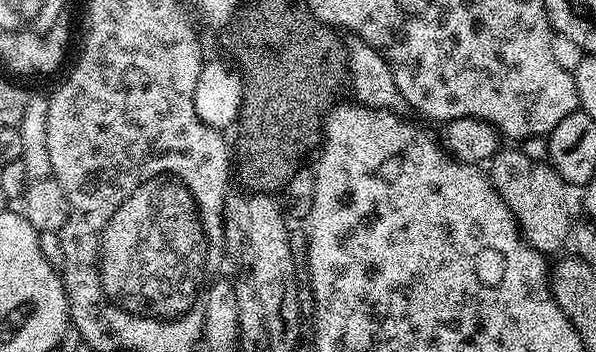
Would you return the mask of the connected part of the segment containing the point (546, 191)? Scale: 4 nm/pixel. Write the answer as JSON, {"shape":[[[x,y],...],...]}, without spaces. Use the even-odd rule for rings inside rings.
{"shape":[[[504,146],[487,161],[486,171],[494,190],[500,195],[502,202],[506,202],[512,217],[516,219],[521,237],[530,247],[551,254],[556,251],[559,253],[559,248],[569,243],[574,227],[572,212],[568,209],[569,189],[551,164],[526,158],[526,154],[522,154],[519,147]]]}

